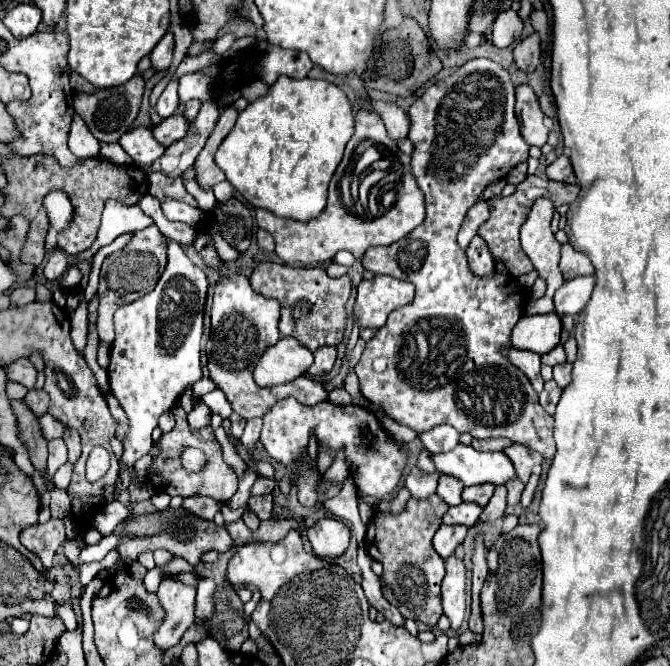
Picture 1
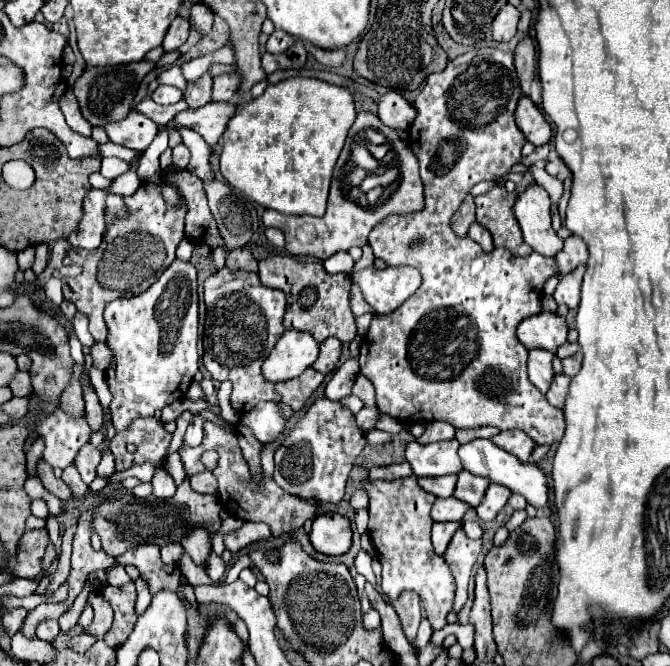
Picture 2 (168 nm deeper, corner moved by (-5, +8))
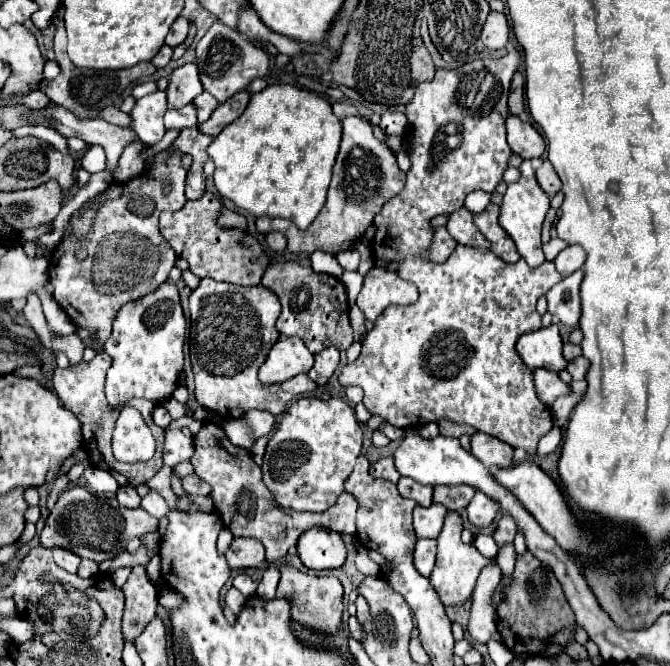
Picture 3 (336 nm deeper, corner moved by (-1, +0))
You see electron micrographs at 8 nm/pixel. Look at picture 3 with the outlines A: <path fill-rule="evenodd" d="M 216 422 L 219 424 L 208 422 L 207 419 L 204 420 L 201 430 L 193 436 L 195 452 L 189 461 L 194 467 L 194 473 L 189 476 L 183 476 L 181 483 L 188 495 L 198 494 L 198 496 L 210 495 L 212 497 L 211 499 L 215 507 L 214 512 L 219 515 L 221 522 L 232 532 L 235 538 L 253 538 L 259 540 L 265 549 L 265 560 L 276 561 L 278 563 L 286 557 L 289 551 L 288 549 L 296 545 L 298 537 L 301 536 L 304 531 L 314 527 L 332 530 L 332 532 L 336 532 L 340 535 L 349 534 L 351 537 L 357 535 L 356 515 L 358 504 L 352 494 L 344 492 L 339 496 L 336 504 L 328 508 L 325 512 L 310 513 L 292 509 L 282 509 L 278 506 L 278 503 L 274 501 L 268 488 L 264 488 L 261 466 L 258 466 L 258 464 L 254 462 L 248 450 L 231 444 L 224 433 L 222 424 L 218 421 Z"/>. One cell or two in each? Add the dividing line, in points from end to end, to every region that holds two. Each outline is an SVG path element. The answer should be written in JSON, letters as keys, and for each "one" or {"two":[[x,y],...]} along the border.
{"A":{"two":[[194,473],[210,487],[210,494]]}}

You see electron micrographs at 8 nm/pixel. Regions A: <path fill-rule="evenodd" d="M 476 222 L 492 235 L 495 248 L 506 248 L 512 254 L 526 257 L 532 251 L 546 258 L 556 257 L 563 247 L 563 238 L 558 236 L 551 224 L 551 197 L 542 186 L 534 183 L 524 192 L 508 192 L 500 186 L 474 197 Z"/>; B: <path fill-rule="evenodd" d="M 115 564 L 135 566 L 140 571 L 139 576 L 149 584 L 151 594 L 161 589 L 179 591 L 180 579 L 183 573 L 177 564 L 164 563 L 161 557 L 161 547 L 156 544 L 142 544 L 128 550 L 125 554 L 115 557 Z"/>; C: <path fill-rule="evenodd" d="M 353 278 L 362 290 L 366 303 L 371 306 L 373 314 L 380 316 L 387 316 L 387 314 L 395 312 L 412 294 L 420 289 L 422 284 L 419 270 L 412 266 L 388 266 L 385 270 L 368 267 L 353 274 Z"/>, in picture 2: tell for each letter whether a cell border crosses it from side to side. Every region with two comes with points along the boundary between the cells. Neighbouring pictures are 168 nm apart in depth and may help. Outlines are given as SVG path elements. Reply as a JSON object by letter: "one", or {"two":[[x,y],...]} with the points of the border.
{"A":{"two":[[519,194],[512,204],[512,211],[521,230],[522,239],[533,250]]},"B":"one","C":"one"}

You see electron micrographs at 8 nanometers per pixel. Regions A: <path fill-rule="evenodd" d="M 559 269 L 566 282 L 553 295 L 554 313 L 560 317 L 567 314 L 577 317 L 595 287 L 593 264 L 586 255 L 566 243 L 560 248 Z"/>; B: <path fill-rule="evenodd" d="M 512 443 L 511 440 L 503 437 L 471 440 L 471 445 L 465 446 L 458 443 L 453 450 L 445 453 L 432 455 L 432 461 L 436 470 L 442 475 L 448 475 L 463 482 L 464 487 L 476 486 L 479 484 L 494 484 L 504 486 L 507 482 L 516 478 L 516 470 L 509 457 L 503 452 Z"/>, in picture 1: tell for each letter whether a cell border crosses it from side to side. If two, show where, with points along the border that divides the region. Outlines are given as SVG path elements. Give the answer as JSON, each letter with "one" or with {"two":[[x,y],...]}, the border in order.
{"A":{"two":[[593,275],[578,275],[566,281]]},"B":{"two":[[470,446],[478,450],[502,451]]}}

